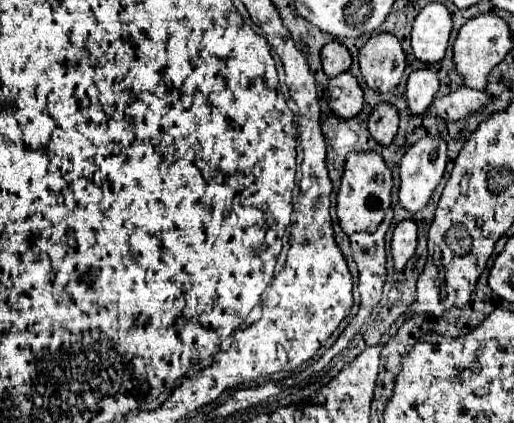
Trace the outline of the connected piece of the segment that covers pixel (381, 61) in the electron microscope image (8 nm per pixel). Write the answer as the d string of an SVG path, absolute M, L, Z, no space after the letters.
M388 32L372 36L362 46L358 60L366 84L378 92L394 90L406 68L404 50L398 38Z

